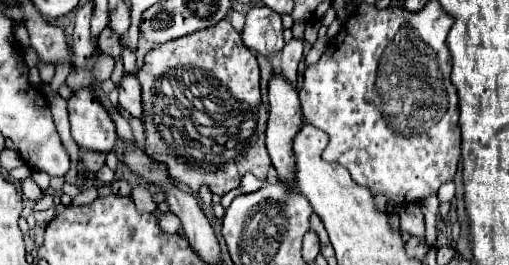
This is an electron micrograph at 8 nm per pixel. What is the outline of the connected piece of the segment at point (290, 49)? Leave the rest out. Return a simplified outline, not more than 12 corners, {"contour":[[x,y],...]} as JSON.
{"contour":[[292,39],[282,49],[282,75],[298,87],[302,41]]}

